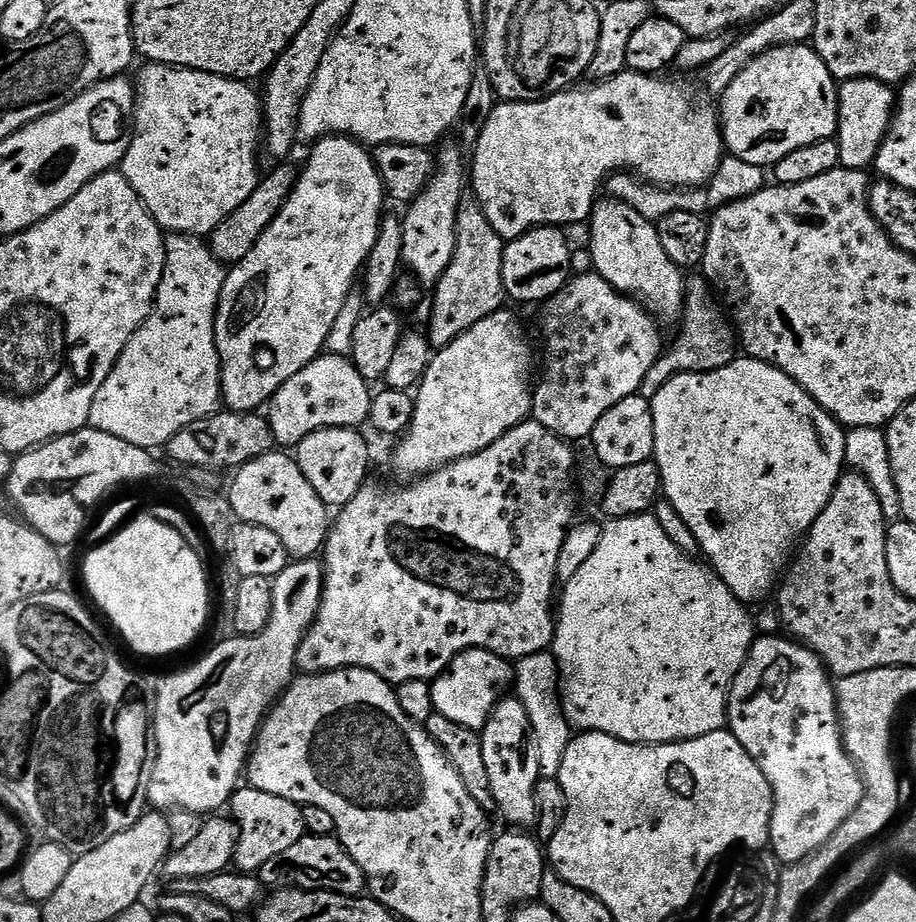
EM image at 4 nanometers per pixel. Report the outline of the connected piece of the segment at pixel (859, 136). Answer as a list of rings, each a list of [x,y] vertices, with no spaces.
[[[850,79],[837,87],[836,140],[843,167],[863,171],[876,159],[877,150],[891,124],[891,116],[896,105],[893,89],[880,80]]]

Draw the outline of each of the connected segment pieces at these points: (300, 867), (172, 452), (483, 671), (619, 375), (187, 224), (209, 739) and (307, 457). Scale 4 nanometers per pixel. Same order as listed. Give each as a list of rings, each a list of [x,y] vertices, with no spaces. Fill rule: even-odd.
[[[306,834],[290,850],[282,850],[258,873],[261,885],[280,886],[287,882],[293,888],[305,888],[311,892],[337,892],[343,896],[358,896],[365,891],[366,877],[364,871],[350,858],[343,844],[335,835],[314,836]]]
[[[217,410],[211,416],[198,422],[190,422],[190,426],[178,430],[178,434],[174,434],[174,438],[168,440],[166,451],[170,459],[177,460],[180,464],[189,464],[192,468],[235,470],[276,447],[276,439],[268,425],[267,415],[259,411]]]
[[[467,648],[448,663],[448,668],[441,676],[431,681],[432,697],[436,712],[458,726],[483,729],[485,722],[491,718],[496,701],[501,699],[504,687],[509,687],[514,676],[514,668],[504,657],[490,650]]]
[[[595,271],[585,276],[573,275],[558,294],[543,301],[540,312],[540,336],[544,339],[544,365],[539,365],[538,379],[532,393],[531,419],[546,430],[569,442],[587,441],[602,414],[622,398],[637,395],[647,371],[662,353],[660,328],[639,299],[611,288]]]
[[[151,62],[145,63],[143,66],[145,68],[141,70],[140,77],[135,77],[134,80],[136,111],[130,124],[130,139],[122,161],[122,171],[130,182],[130,186],[134,186],[134,190],[142,198],[146,210],[150,210],[150,214],[160,223],[161,229],[165,233],[184,232],[187,236],[207,237],[223,220],[227,220],[230,214],[234,214],[234,210],[238,210],[238,206],[242,206],[242,202],[246,202],[246,198],[250,198],[250,194],[254,194],[254,190],[260,185],[262,172],[261,169],[256,169],[256,148],[258,152],[262,144],[261,97],[258,95],[257,89],[256,92],[252,89],[251,83],[231,80],[229,76],[215,76],[193,68],[173,68],[167,64]]]
[[[296,558],[289,562],[272,580],[272,613],[270,622],[258,634],[253,636],[242,636],[232,634],[229,640],[221,642],[217,648],[212,648],[197,664],[192,664],[189,668],[184,668],[181,672],[176,672],[173,676],[168,676],[160,684],[160,689],[156,692],[156,708],[154,704],[154,759],[150,764],[150,771],[146,776],[146,796],[153,809],[156,810],[183,810],[186,812],[198,812],[201,814],[216,814],[220,807],[227,805],[231,801],[232,795],[242,780],[242,773],[246,768],[246,761],[252,751],[252,745],[256,734],[260,730],[260,725],[265,716],[268,715],[273,704],[284,694],[285,688],[292,683],[297,675],[296,651],[309,625],[317,614],[320,605],[320,595],[324,589],[324,570],[321,561],[316,558]]]
[[[322,428],[311,432],[306,438],[302,438],[302,442],[297,444],[294,449],[296,465],[302,470],[302,474],[306,474],[306,482],[310,482],[310,486],[314,486],[318,498],[322,498],[322,502],[333,509],[339,510],[348,504],[350,498],[354,498],[354,494],[358,494],[358,490],[369,479],[368,444],[364,441],[362,433],[363,431],[355,428]]]

